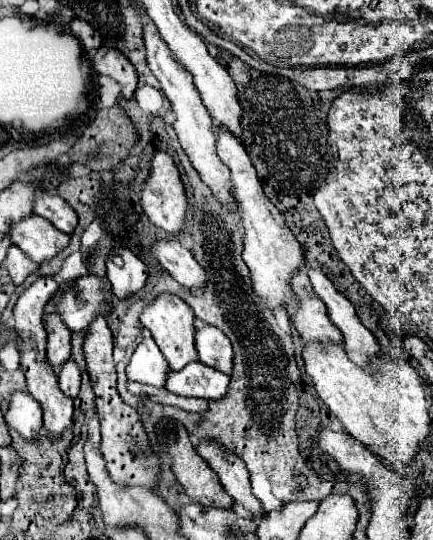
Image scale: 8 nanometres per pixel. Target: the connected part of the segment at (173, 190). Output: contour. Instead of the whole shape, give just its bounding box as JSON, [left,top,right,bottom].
[140,151,186,233]

